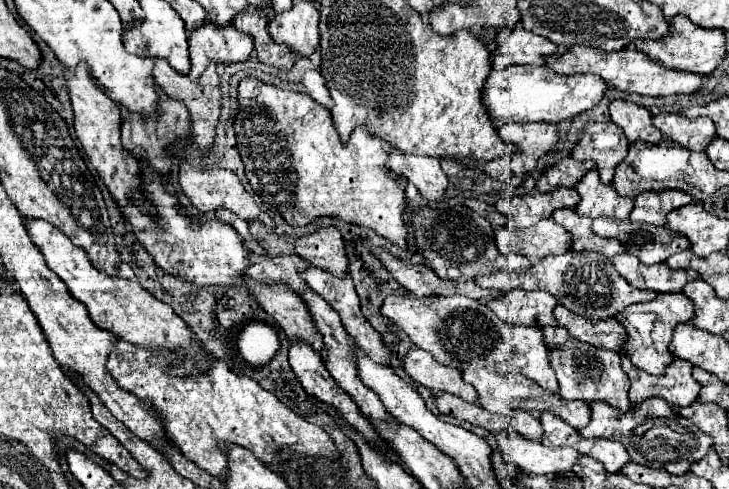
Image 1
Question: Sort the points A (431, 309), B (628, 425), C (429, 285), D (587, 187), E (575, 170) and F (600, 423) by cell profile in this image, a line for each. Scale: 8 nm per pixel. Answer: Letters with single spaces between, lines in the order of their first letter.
A
B F
C
D
E

